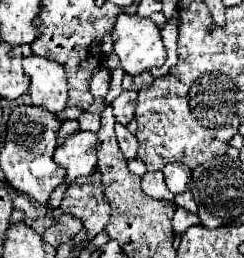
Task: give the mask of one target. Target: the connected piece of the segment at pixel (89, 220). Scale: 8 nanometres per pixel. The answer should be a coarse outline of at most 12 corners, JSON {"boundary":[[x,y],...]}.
{"boundary":[[102,174],[72,182],[62,212],[82,220],[90,242],[104,230],[110,204]]}

